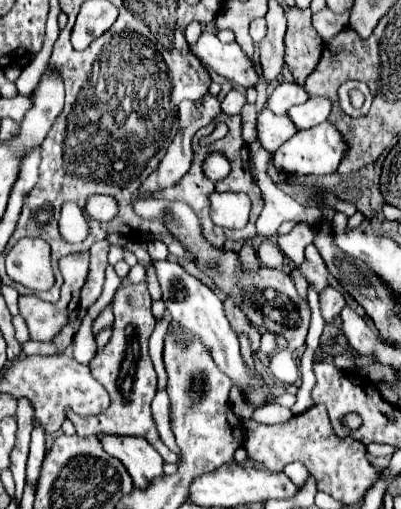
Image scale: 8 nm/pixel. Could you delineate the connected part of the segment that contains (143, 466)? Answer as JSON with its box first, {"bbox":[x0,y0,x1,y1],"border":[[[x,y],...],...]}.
{"bbox":[98,435,164,489],"border":[[[98,435],[102,441],[102,447],[116,459],[124,463],[128,469],[130,477],[134,479],[134,487],[144,489],[148,487],[156,477],[164,475],[164,461],[160,455],[156,455],[156,449],[150,443],[144,443],[144,439],[128,437],[108,437],[108,435]]]}

